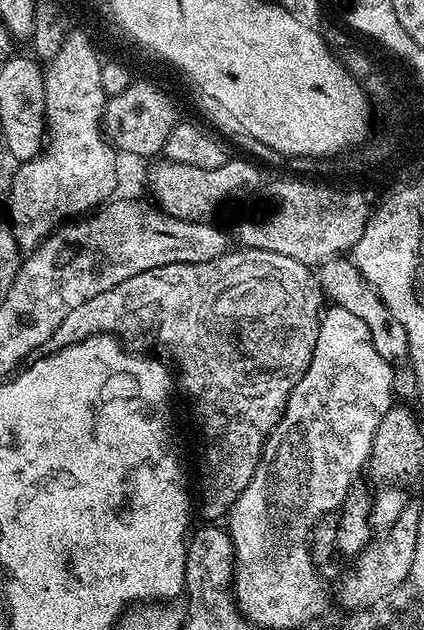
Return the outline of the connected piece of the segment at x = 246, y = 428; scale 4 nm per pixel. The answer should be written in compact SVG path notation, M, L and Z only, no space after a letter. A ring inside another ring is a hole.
M230 249L212 261L164 265L120 281L120 285L100 293L100 297L92 297L92 301L72 309L60 321L60 329L52 333L49 346L70 347L103 333L122 341L143 339L150 343L155 339L178 362L176 383L190 398L202 434L202 511L207 520L218 521L252 481L266 439L278 423L292 389L308 369L323 310L324 292L311 268L284 257L284 253L268 253L268 249Z

